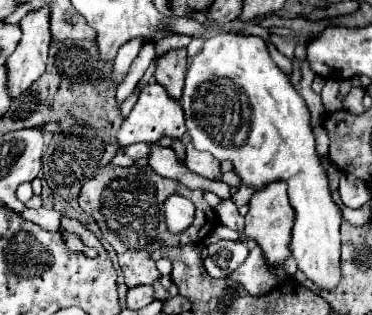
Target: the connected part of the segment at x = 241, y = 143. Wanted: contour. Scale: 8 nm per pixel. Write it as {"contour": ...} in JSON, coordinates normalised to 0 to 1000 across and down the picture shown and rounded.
{"contour":[[[589,108],[551,127],[540,171],[503,216],[487,305],[503,419],[530,476],[562,476],[589,514],[616,508],[648,578],[685,610],[772,565],[793,667],[782,806],[804,857],[858,914],[901,914],[917,806],[917,667],[890,629],[868,514],[847,476],[831,349],[777,248],[728,190],[696,114]]]}

